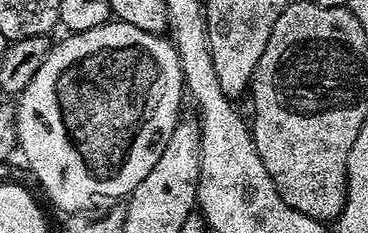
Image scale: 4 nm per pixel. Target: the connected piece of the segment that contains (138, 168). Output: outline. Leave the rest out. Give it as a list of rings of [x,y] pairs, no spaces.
[[[117,18],[109,22],[86,28],[82,32],[76,32],[65,37],[51,47],[48,58],[40,65],[40,70],[32,74],[32,82],[21,92],[16,100],[16,130],[18,131],[18,147],[21,155],[26,155],[26,160],[30,163],[30,168],[34,171],[36,179],[42,183],[42,188],[46,191],[46,196],[62,211],[62,214],[73,214],[75,212],[86,212],[97,200],[102,202],[118,202],[129,197],[140,182],[144,182],[148,170],[156,166],[156,161],[160,159],[160,154],[164,154],[164,146],[168,146],[168,138],[172,138],[172,130],[178,125],[182,112],[182,96],[184,100],[184,81],[182,78],[182,67],[178,61],[178,49],[165,35],[145,32],[131,24]]]

